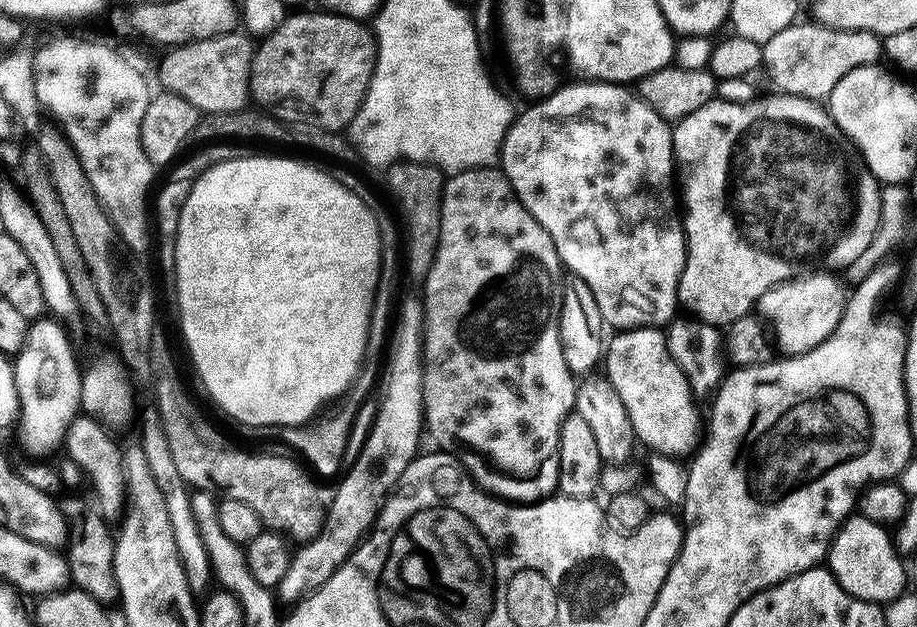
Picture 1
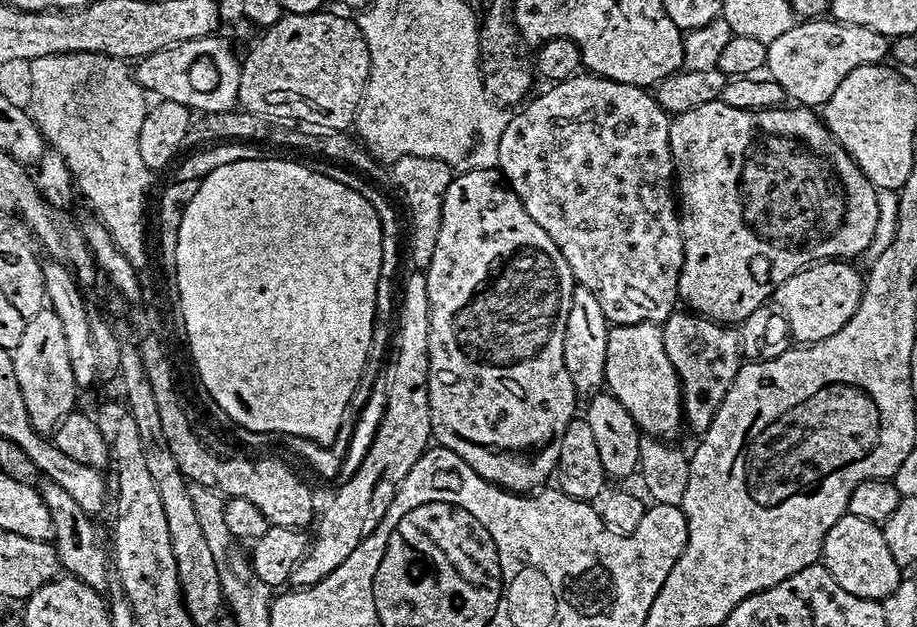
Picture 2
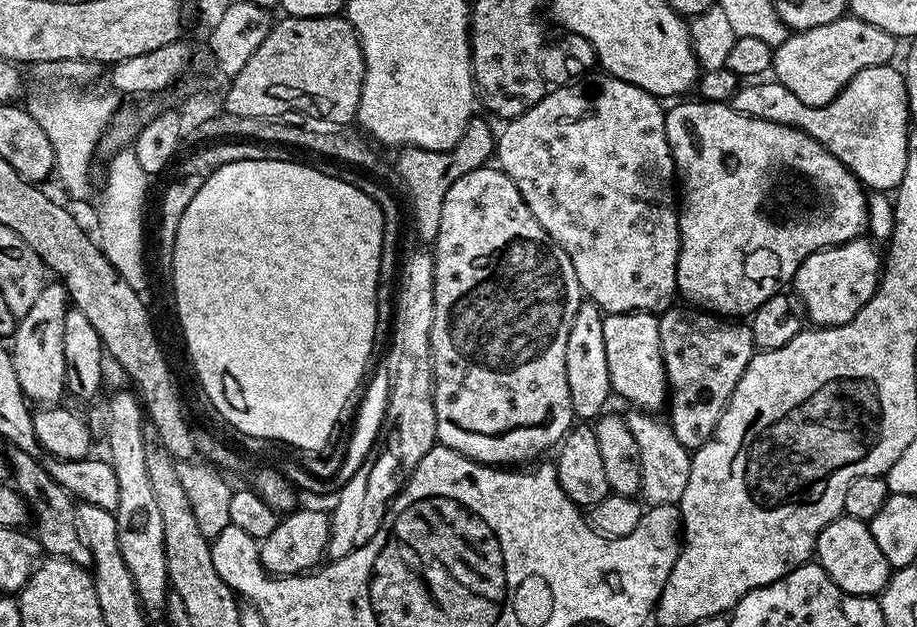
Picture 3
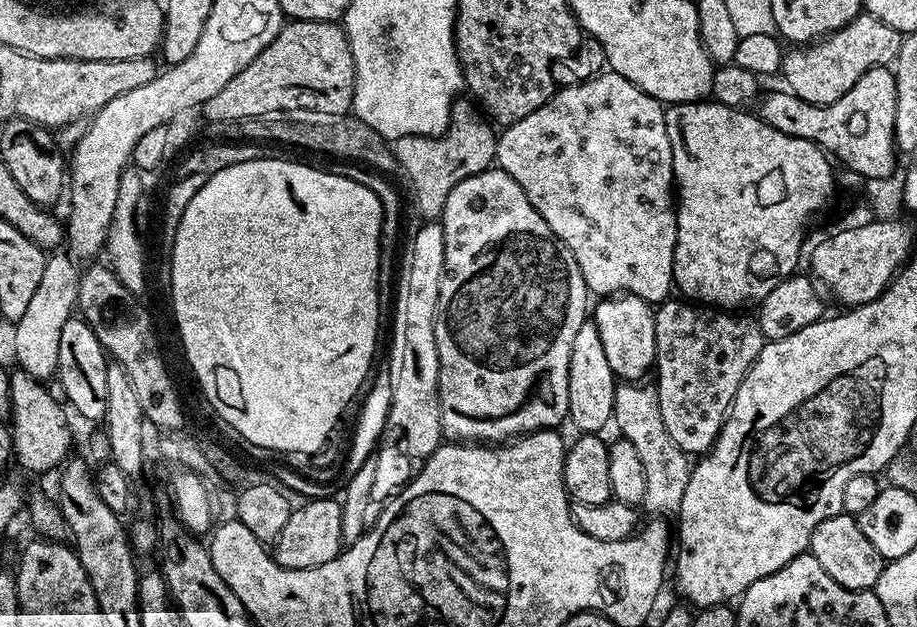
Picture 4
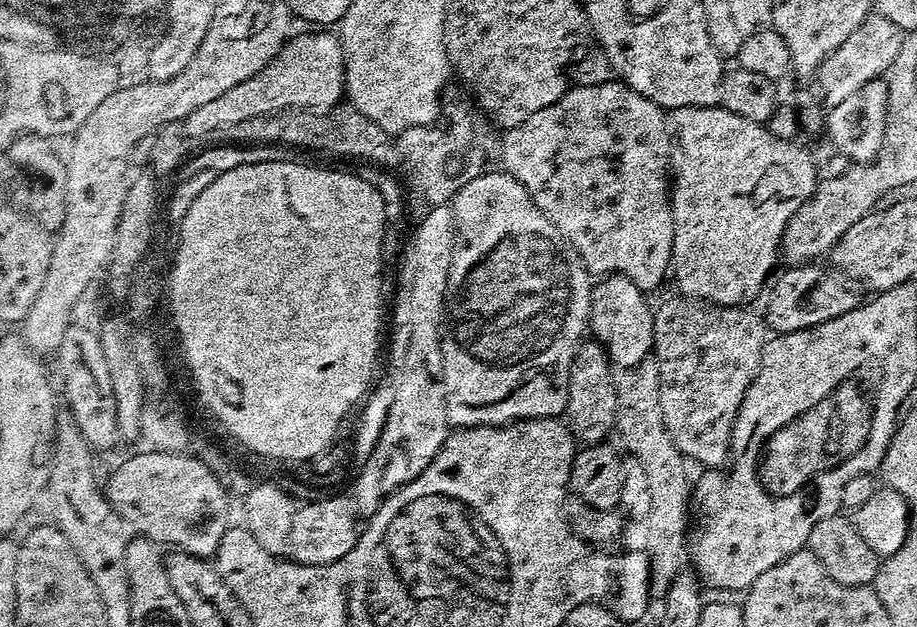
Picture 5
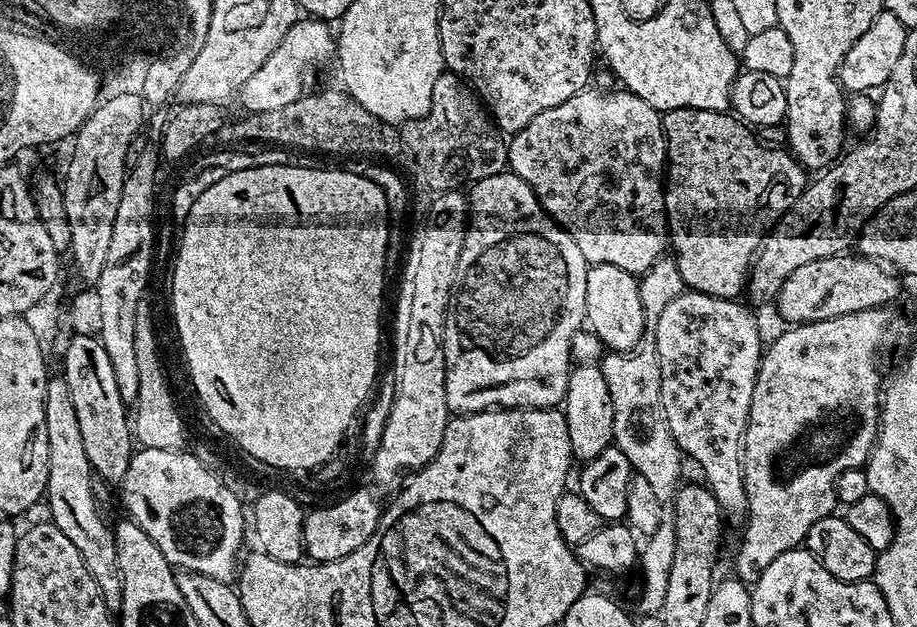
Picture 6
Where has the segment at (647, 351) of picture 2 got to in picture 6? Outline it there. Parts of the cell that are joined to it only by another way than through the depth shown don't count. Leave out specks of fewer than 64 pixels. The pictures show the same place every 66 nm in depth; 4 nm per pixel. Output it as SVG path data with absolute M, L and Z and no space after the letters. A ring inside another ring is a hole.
M591 265L586 274L586 324L605 349L630 352L639 348L646 329L639 279L618 266Z

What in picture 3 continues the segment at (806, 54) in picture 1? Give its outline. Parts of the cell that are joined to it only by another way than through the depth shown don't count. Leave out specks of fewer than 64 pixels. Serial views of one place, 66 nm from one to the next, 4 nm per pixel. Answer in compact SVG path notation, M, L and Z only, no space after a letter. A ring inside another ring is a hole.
M845 14L834 22L814 26L810 30L792 32L786 42L778 45L772 54L772 67L770 69L774 80L786 86L787 90L804 102L806 106L824 107L839 94L859 71L867 67L891 65L896 56L897 37L891 36L886 30L878 30L878 26L870 26L870 22L862 22L862 18Z

